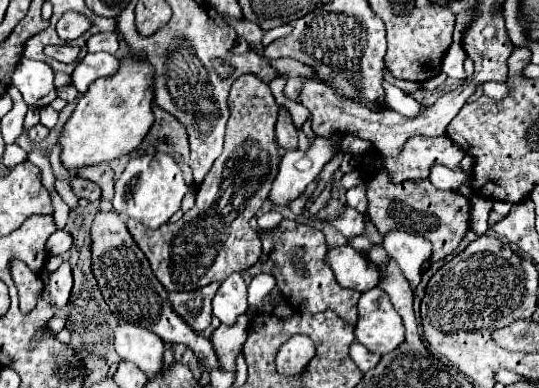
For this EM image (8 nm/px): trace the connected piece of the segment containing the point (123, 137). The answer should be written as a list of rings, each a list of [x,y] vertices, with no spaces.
[[[144,55],[140,61],[128,57],[120,65],[122,69],[106,79],[98,79],[90,89],[78,99],[78,105],[66,125],[60,131],[58,147],[62,165],[72,169],[82,169],[88,165],[114,161],[140,145],[148,133],[154,115],[152,115],[152,67],[146,63]]]

